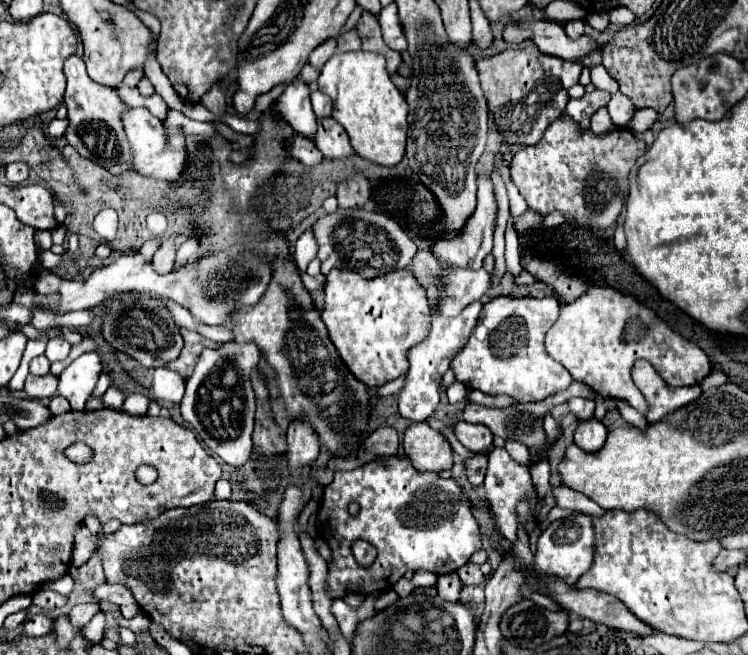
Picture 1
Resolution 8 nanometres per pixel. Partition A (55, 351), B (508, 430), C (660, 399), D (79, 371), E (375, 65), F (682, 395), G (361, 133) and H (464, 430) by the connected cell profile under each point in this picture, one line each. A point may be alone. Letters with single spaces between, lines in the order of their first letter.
A
B
C F
D
E G
H

